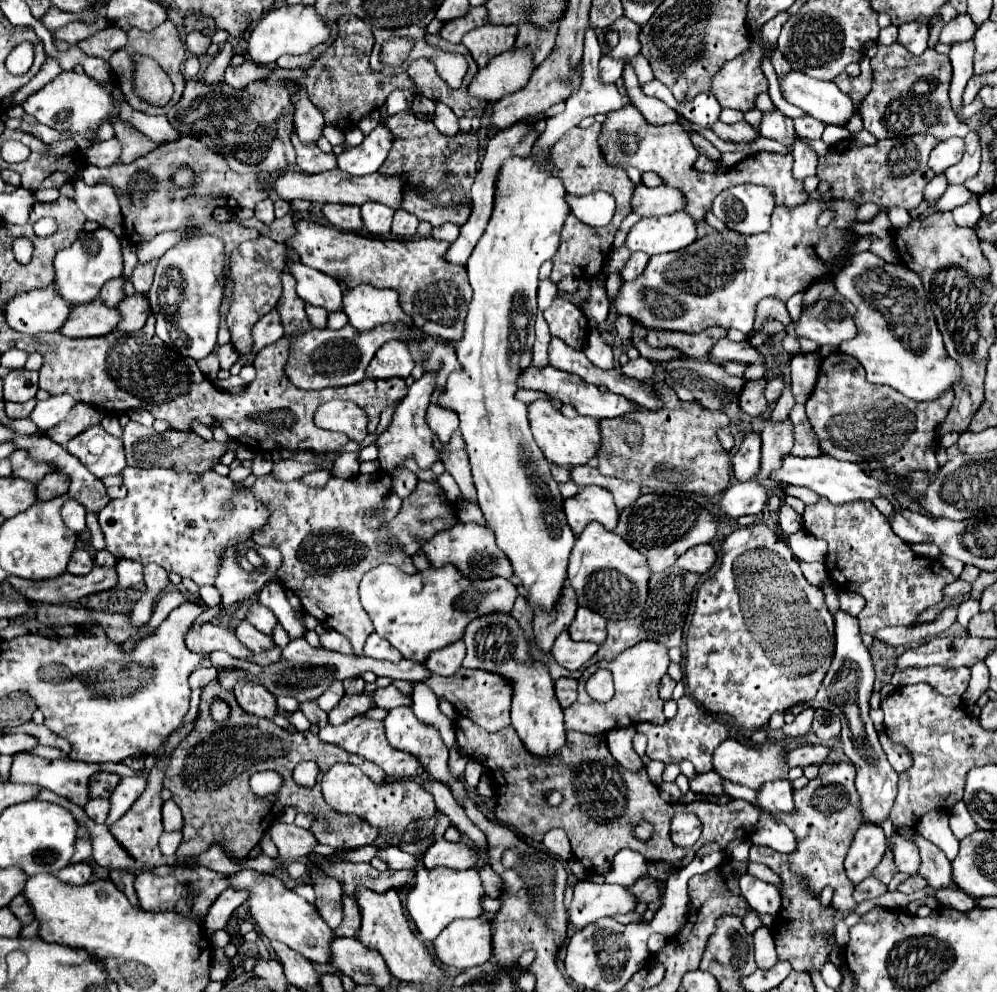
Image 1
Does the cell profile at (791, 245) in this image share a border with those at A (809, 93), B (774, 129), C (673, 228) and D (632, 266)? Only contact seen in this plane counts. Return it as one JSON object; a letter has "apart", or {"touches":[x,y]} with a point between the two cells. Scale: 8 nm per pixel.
{"A":"apart","B":"apart","C":{"touches":[674,251]},"D":{"touches":[640,273]}}

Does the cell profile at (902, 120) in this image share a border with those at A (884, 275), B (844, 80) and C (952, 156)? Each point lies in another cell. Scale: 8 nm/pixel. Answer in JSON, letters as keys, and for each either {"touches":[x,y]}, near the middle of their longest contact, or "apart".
{"A":"apart","B":{"touches":[870,85]},"C":{"touches":[952,137]}}

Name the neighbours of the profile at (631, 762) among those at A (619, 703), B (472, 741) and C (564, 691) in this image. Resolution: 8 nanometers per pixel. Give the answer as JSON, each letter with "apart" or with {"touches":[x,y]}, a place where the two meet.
{"A":{"touches":[619,727]},"B":{"touches":[617,760]},"C":"apart"}

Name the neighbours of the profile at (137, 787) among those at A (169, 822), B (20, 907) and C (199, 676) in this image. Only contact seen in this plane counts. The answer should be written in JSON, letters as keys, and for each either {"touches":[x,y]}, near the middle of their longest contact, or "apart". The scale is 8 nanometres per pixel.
{"A":"apart","B":"apart","C":"apart"}

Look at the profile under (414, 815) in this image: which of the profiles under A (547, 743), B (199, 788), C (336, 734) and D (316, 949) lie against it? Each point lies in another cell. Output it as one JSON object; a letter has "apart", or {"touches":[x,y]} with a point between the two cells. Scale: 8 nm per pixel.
{"A":"apart","B":{"touches":[347,814]},"C":{"touches":[400,777]},"D":"apart"}

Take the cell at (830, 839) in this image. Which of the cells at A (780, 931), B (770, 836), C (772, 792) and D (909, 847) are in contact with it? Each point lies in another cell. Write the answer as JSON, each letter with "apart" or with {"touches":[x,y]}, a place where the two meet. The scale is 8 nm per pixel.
{"A":{"touches":[800,878]},"B":{"touches":[789,829]},"C":{"touches":[792,807]},"D":"apart"}

